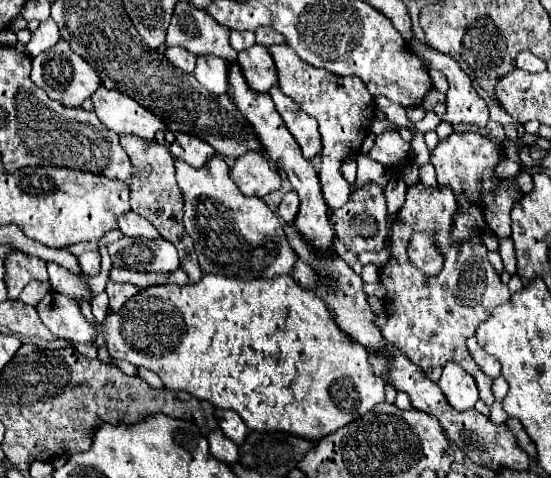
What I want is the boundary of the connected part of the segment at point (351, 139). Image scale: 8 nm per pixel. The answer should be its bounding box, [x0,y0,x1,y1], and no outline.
[269,44,375,210]

